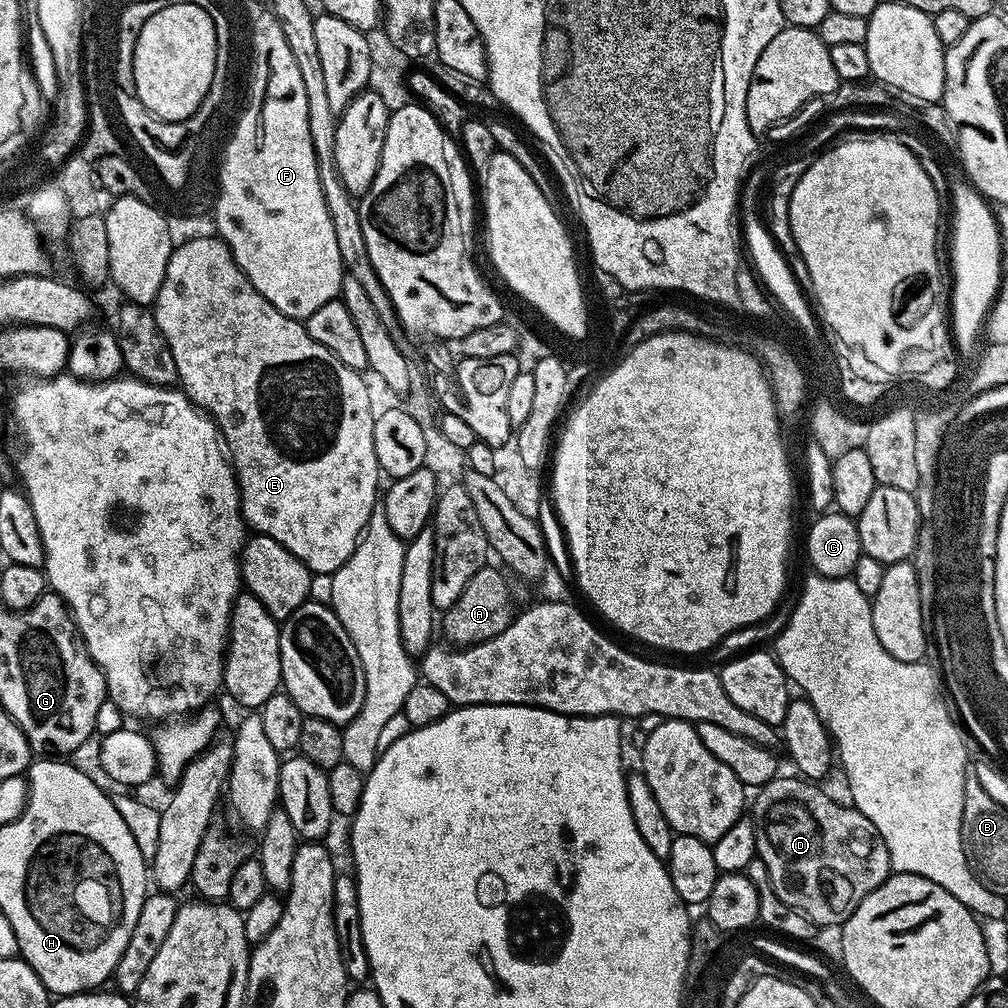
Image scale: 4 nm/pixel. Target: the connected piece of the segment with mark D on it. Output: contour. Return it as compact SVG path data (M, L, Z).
M776 775L773 780L755 789L753 800L751 797L750 819L756 827L756 855L766 862L770 882L774 882L774 894L778 894L786 906L798 910L817 926L843 925L850 914L854 914L858 902L882 886L892 872L886 842L882 842L878 830L874 830L874 822L870 822L870 818L866 818L866 814L859 812L855 806L839 804L820 789L819 783L791 775Z

